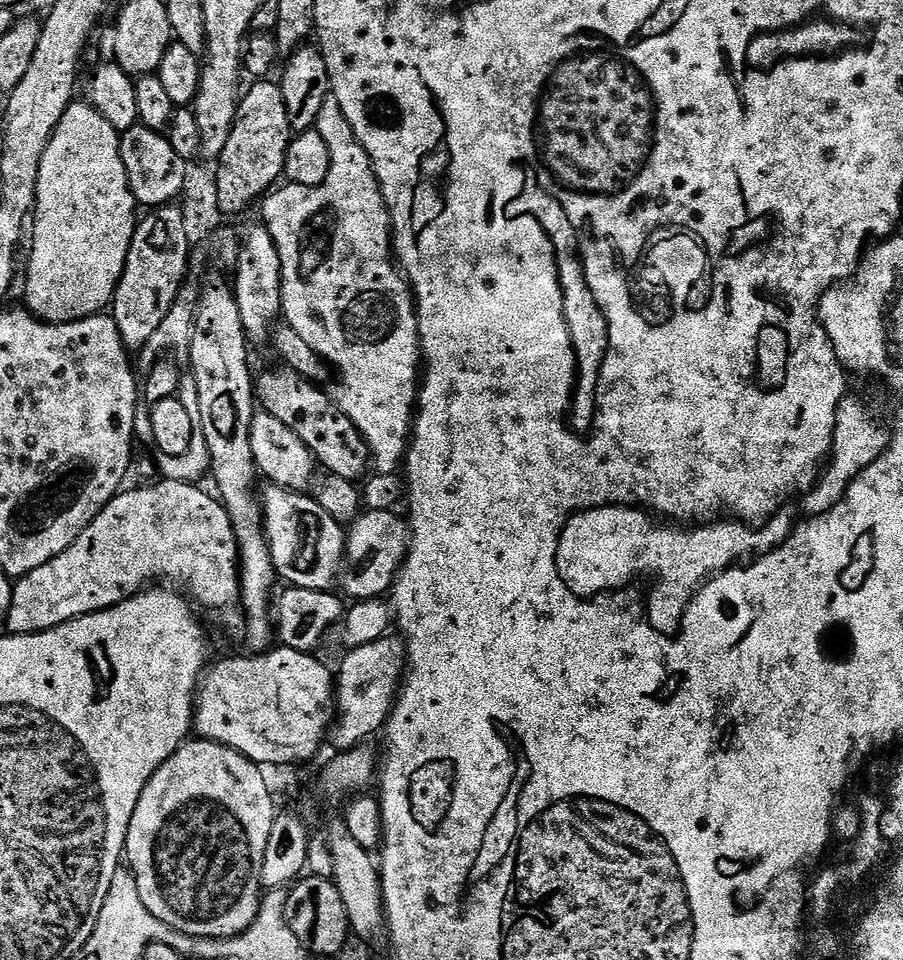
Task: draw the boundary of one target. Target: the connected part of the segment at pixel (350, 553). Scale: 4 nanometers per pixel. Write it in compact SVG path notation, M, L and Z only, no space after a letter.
M364 510L346 532L344 541L344 562L338 577L339 587L344 587L343 595L349 601L379 600L391 593L400 567L410 547L408 525L396 517L395 511Z

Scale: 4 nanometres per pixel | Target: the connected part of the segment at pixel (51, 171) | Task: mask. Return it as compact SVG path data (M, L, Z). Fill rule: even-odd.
M74 102L62 114L62 122L54 130L50 142L46 146L46 154L42 154L42 166L38 166L38 186L36 187L36 203L34 205L34 219L30 224L30 236L32 232L32 253L28 256L28 273L24 276L24 300L29 312L37 320L43 320L45 324L69 324L75 320L81 320L87 316L103 313L111 305L112 296L116 292L118 282L124 273L126 258L130 254L130 242L136 233L138 223L138 205L132 197L132 191L126 178L126 166L122 166L122 154L120 153L120 133L94 106L87 102Z

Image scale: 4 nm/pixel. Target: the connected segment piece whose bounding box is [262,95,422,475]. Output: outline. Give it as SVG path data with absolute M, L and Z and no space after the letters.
M328 95L326 102L322 102L322 111L318 114L314 131L322 134L322 139L326 142L326 146L330 146L330 158L332 161L330 162L330 174L326 174L326 182L322 182L322 186L314 186L313 188L285 183L283 185L284 188L277 187L275 190L269 191L262 200L262 205L264 204L262 223L270 230L274 242L278 246L278 254L282 258L282 290L284 291L282 316L287 324L294 330L298 330L298 334L304 339L306 346L314 349L324 360L325 364L331 366L335 371L337 368L341 372L340 392L344 397L339 397L338 403L341 410L346 414L346 418L350 418L350 422L354 422L354 426L358 426L358 430L366 438L371 467L382 475L399 473L402 465L405 463L412 435L412 421L418 399L418 377L422 372L416 302L407 279L402 275L401 269L394 259L392 219L388 213L386 202L382 198L380 183L374 174L372 163L366 154L366 150L358 142L350 122L346 122L346 114L342 114L342 106L338 106L338 98Z

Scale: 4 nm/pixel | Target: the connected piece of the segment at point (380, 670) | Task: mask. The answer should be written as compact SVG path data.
M387 635L343 653L345 656L340 664L340 672L338 668L334 676L336 719L330 729L330 744L336 747L337 753L361 747L379 728L381 731L387 725L406 671L404 641L392 639L391 635Z

